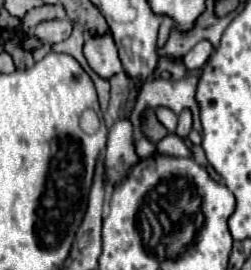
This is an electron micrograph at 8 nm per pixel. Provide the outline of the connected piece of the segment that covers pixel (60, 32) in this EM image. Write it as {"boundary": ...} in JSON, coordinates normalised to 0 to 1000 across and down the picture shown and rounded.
{"boundary":[[[231,70],[167,78],[135,107],[135,137],[151,152],[167,152],[167,159],[207,159],[215,167],[215,159],[239,159],[239,152],[271,144],[279,122],[287,122],[287,100],[295,100],[295,85],[279,70],[255,70],[255,78],[231,78]]]}

